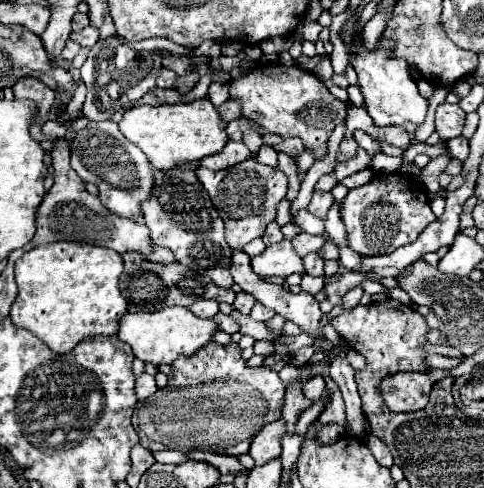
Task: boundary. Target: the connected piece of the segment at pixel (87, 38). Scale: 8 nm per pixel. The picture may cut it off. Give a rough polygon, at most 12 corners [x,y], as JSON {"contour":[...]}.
{"contour":[[94,27],[72,31],[70,39],[82,47],[92,47],[98,41]]}

